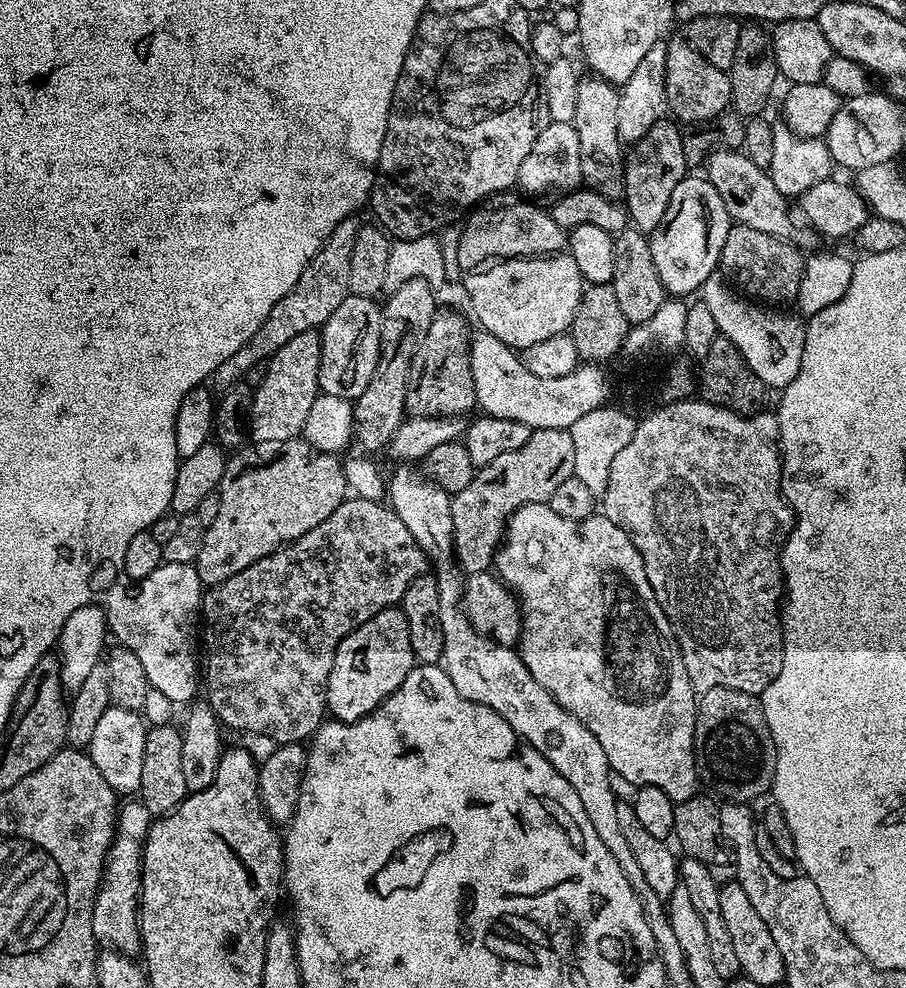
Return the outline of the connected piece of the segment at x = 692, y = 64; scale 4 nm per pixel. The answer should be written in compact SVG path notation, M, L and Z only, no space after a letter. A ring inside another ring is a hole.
M669 39L667 46L666 98L669 113L677 121L685 120L685 125L699 126L729 111L732 103L729 73L718 66L710 66L710 62L706 62L706 58L702 58L702 54L698 54L698 50L694 50L687 39Z

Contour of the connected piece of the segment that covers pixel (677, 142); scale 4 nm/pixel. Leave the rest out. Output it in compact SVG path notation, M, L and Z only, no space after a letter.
M668 118L650 126L647 134L631 149L624 166L624 198L622 203L628 210L631 227L637 228L638 231L645 234L651 234L658 226L658 222L662 222L662 218L666 214L666 206L670 206L670 194L674 194L674 186L678 186L678 182L682 182L682 178L690 168L682 150L684 138L681 129L678 130L675 126L677 127Z

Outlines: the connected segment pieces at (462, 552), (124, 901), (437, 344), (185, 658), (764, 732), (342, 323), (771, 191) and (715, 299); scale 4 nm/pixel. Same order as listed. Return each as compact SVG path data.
M538 428L532 431L526 446L510 454L501 454L486 467L479 469L476 476L466 486L466 490L452 496L452 517L454 518L454 542L456 558L465 573L486 572L493 567L496 549L500 547L506 531L506 521L522 506L527 504L546 504L550 494L558 490L561 482L566 482L575 470L574 441L567 428Z
M132 798L129 804L121 803L116 817L116 836L108 851L108 861L104 863L104 878L100 881L100 889L92 911L92 925L97 941L101 945L111 946L115 951L126 956L135 957L141 951L140 940L140 871L144 868L144 843L153 822L153 815L146 810L139 799Z
M438 310L430 322L430 330L426 330L426 338L418 342L418 350L414 350L414 362L410 366L410 378L406 382L406 402L408 416L459 416L477 407L474 390L474 374L470 374L472 357L470 355L470 331L468 324L456 312Z
M192 566L175 572L174 580L148 576L144 579L144 596L124 596L124 601L116 596L112 603L112 618L108 621L111 635L117 636L123 647L138 654L149 685L166 694L175 706L187 705L197 699L198 676L196 680L196 656L192 647L198 644L198 613L201 608L202 585Z
M715 688L699 693L694 722L696 770L717 797L748 804L767 793L776 773L776 747L759 699L751 692Z
M349 296L342 306L330 314L330 318L319 329L322 342L322 358L318 366L318 382L321 393L355 402L370 386L374 370L380 357L380 339L384 314L381 305L371 296Z
M717 148L710 153L706 161L706 178L718 190L722 202L726 202L726 210L733 221L742 226L750 226L750 230L762 230L762 234L770 234L774 238L782 238L801 250L812 250L818 241L818 233L811 224L798 215L795 207L788 208L789 197L774 186L765 169L754 166L743 150L735 148Z
M719 270L706 278L699 295L703 304L710 306L710 314L720 335L738 346L738 354L746 358L746 366L750 366L750 370L754 370L754 374L758 374L758 378L762 378L769 389L783 390L790 382L794 382L794 378L798 378L798 370L802 366L802 350L806 346L806 324L799 315L791 316L784 312L788 310L773 310L753 302L733 290L724 273Z

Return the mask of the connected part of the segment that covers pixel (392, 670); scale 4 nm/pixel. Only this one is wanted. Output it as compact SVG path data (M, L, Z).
M399 607L387 608L374 618L353 628L338 646L334 654L334 666L330 666L328 679L327 711L331 719L344 724L358 722L383 702L410 674L416 664L414 650L410 650L410 629L406 627L406 614Z

